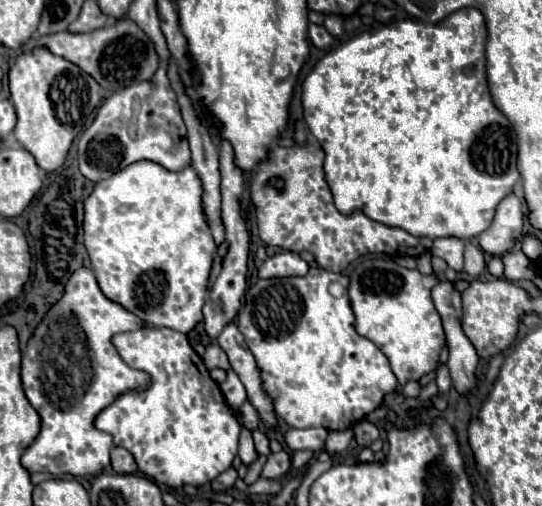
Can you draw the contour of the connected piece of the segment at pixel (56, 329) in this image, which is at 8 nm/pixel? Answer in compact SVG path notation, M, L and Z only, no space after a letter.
M76 269L64 285L62 297L46 311L34 335L28 339L26 353L22 357L22 385L28 401L40 415L40 433L22 455L22 467L30 473L44 471L50 475L98 475L110 465L112 437L96 429L96 415L128 391L144 391L150 387L150 375L128 367L112 345L112 337L124 331L136 331L148 327L146 321L130 313L116 301L110 301L98 287L90 269Z

